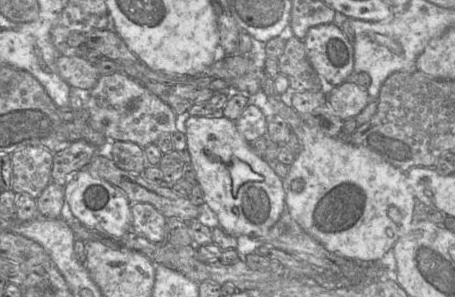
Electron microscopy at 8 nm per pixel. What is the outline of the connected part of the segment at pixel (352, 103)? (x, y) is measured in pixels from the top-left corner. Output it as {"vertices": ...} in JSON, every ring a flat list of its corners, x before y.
{"vertices":[[345,81,336,87,325,87,327,103,341,120,355,118,369,103,365,89,355,82]]}

